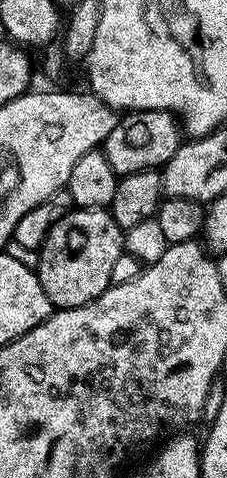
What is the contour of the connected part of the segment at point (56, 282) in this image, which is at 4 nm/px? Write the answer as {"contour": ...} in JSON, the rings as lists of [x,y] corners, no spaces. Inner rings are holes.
{"contour":[[[76,207],[71,210],[65,210],[49,229],[48,236],[38,249],[40,260],[34,263],[34,270],[42,289],[56,309],[81,307],[94,302],[106,288],[113,286],[112,274],[116,271],[116,262],[119,261],[120,255],[125,254],[124,231],[114,221],[111,210],[103,207]]]}

